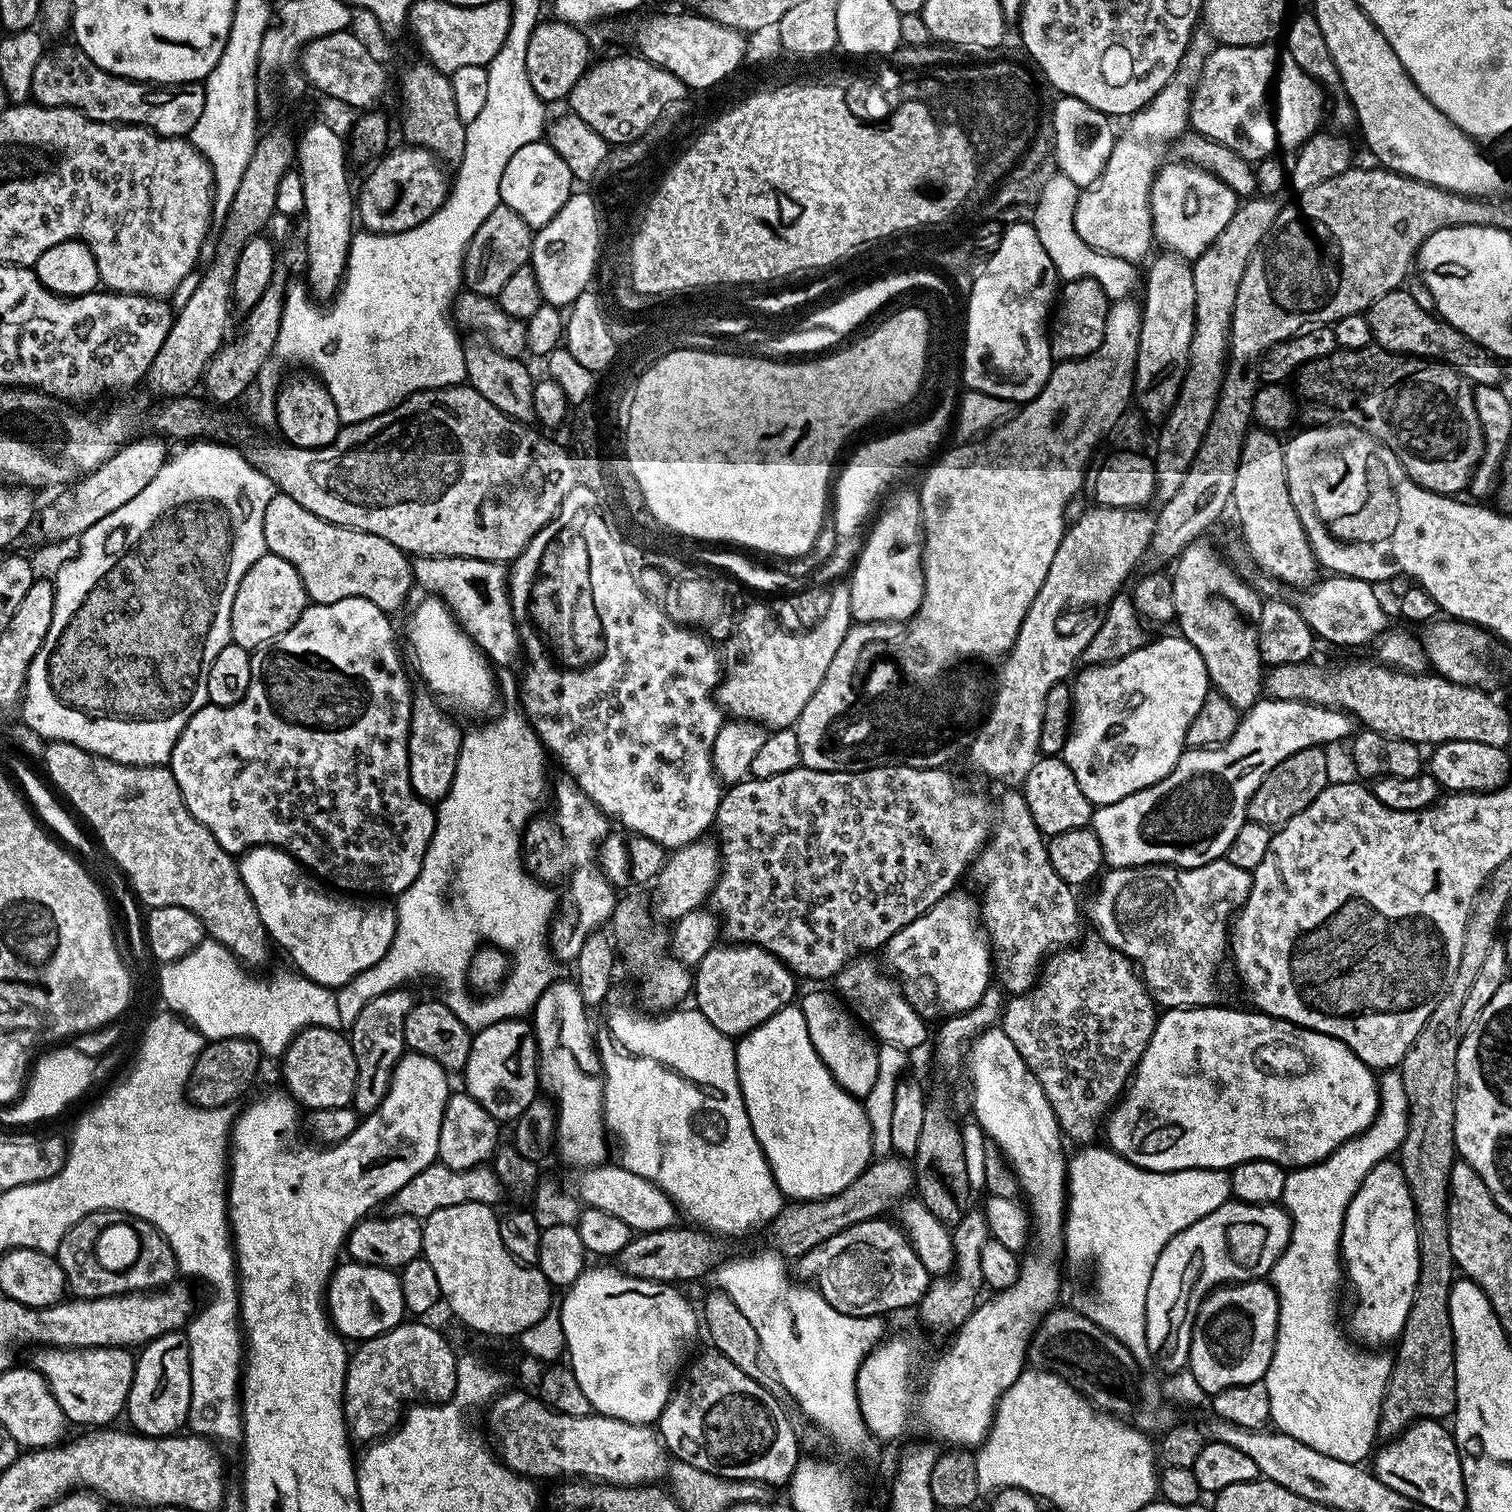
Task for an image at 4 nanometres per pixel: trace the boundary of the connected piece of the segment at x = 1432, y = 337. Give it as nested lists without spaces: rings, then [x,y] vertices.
[[[1397,290],[1382,294],[1366,310],[1372,339],[1383,351],[1399,354],[1404,358],[1419,358],[1425,362],[1448,364],[1473,385],[1497,387],[1504,372],[1501,361],[1478,342],[1462,334],[1445,320],[1441,320],[1435,311],[1423,308],[1410,293]]]

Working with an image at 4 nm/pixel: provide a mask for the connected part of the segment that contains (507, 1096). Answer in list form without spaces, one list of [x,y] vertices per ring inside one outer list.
[[[527,1019],[503,1020],[479,1029],[473,1035],[470,1058],[462,1073],[468,1095],[497,1122],[515,1122],[538,1096],[536,1033]]]

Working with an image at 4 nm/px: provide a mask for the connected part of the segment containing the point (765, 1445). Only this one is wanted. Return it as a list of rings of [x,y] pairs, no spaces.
[[[715,1350],[707,1351],[683,1369],[674,1385],[675,1391],[662,1410],[658,1431],[665,1448],[675,1459],[690,1466],[698,1466],[698,1470],[718,1474],[722,1478],[753,1480],[769,1486],[787,1485],[797,1464],[801,1463],[802,1456],[796,1432],[784,1413],[785,1405],[775,1400],[762,1386],[758,1386],[754,1378],[742,1374],[742,1370],[738,1370],[738,1366],[730,1362],[730,1358]]]

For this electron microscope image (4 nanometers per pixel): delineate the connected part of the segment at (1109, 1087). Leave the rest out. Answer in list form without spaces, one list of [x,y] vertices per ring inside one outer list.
[[[1099,938],[1086,940],[1087,939],[1079,946],[1072,946],[1067,950],[1056,952],[1055,955],[1047,961],[1049,964],[1046,965],[1047,963],[1045,963],[1043,965],[1043,968],[1045,967],[1044,977],[1042,977],[1041,980],[1039,977],[1039,979],[1029,987],[1028,991],[1013,995],[1011,999],[1005,1003],[1002,1017],[1002,1027],[1006,1038],[1010,1038],[1010,1042],[1014,1042],[1014,1046],[1018,1046],[1018,1054],[1022,1054],[1022,1058],[1026,1062],[1028,1069],[1034,1074],[1034,1078],[1038,1078],[1038,1082],[1042,1086],[1042,1090],[1046,1094],[1046,1098],[1054,1110],[1056,1122],[1060,1126],[1061,1133],[1063,1133],[1069,1141],[1071,1141],[1070,1139],[1077,1140],[1077,1145],[1080,1146],[1088,1146],[1095,1141],[1092,1139],[1095,1138],[1096,1131],[1098,1131],[1099,1128],[1101,1131],[1108,1113],[1112,1111],[1116,1101],[1123,1096],[1124,1089],[1128,1087],[1128,1081],[1131,1080],[1132,1074],[1136,1070],[1136,1064],[1142,1058],[1142,1054],[1146,1050],[1146,1046],[1154,1034],[1158,1019],[1158,1005],[1156,1001],[1153,1000],[1152,994],[1149,992],[1147,986],[1144,985],[1144,977],[1140,975],[1132,961],[1126,959],[1118,950],[1114,950],[1105,940]]]

